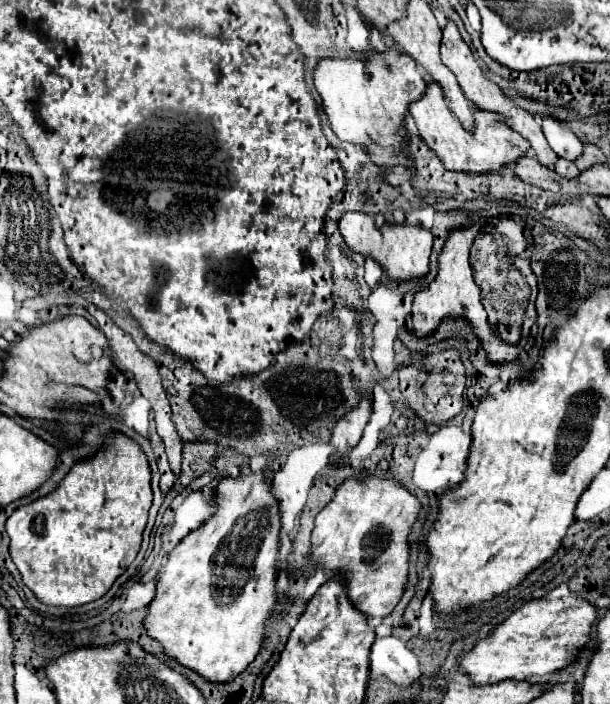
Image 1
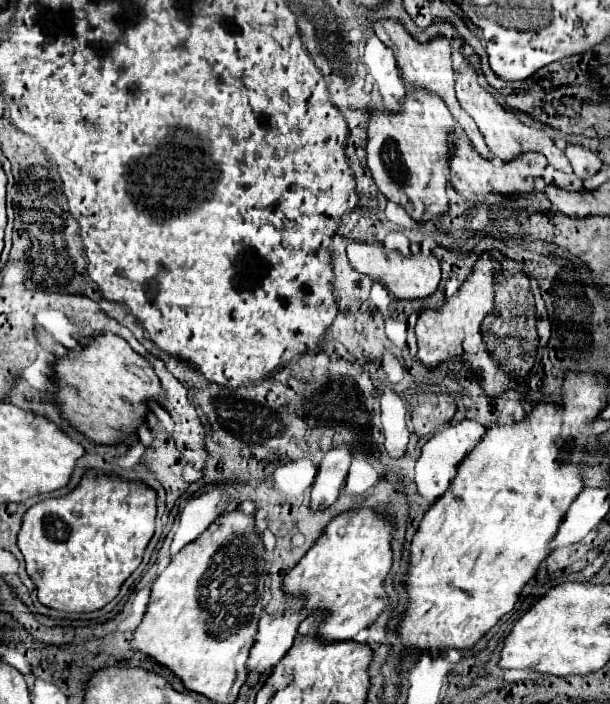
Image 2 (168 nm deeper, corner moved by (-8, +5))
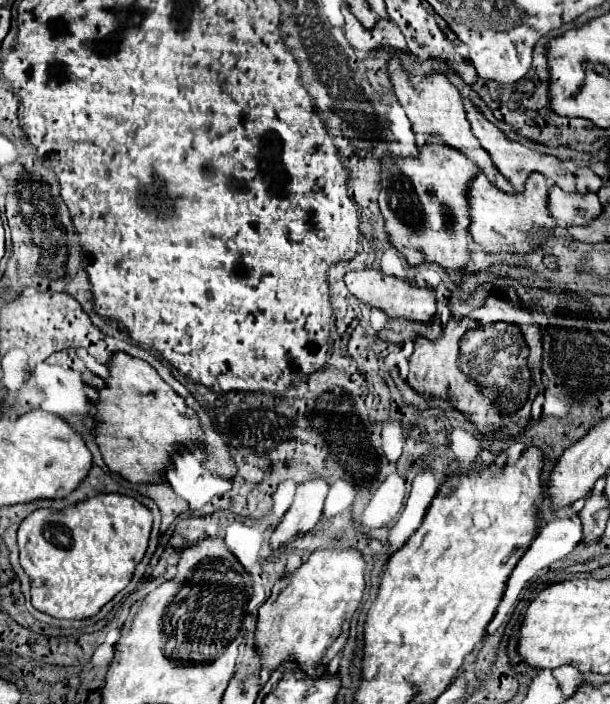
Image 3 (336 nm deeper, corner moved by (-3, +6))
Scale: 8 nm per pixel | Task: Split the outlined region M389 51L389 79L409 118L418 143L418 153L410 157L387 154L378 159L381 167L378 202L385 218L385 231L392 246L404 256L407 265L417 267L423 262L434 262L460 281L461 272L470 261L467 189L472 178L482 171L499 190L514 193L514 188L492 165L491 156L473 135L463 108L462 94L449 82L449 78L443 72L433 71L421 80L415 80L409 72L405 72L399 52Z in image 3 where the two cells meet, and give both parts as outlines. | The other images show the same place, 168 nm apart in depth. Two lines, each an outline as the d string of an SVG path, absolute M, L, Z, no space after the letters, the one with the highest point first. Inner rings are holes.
M390 51L390 60L387 62L387 70L389 79L394 89L397 99L401 107L405 109L406 116L409 118L412 131L416 137L416 143L423 145L426 143L426 137L436 135L440 137L440 141L444 145L451 146L452 149L459 150L460 153L466 154L472 160L472 163L479 167L480 171L484 172L488 181L495 184L499 190L503 192L514 193L514 188L503 174L496 170L496 166L492 165L491 156L487 150L480 146L477 138L471 131L470 122L466 117L465 108L463 108L462 94L459 90L449 82L449 78L443 72L431 72L428 76L423 76L421 80L415 80L409 72L405 72L401 60L399 60L398 51Z
M436 135L426 137L426 143L416 147L418 153L410 157L387 154L378 159L381 167L378 202L385 218L385 231L407 265L417 267L423 262L434 262L460 281L461 272L470 261L467 189L480 169L466 154L444 145Z

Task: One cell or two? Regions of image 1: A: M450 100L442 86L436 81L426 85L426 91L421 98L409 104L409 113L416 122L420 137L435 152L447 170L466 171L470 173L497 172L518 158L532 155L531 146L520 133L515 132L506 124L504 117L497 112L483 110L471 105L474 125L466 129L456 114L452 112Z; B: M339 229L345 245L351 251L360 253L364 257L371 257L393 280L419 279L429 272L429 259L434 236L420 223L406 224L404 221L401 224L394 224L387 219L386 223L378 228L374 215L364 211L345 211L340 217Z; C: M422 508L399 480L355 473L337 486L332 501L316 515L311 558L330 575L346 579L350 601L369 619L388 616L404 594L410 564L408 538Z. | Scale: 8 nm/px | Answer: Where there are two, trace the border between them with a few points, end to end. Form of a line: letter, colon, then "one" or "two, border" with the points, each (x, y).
A: one
B: one
C: one

